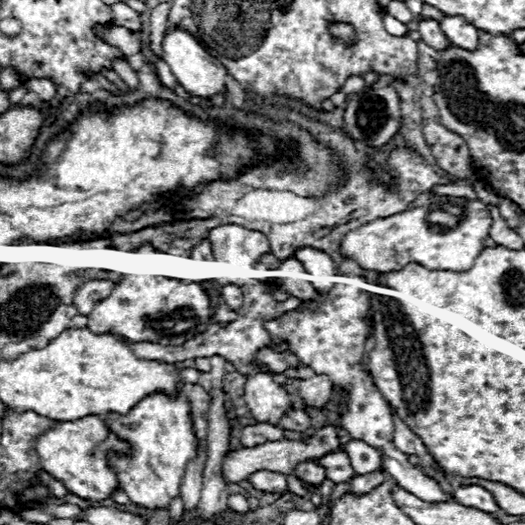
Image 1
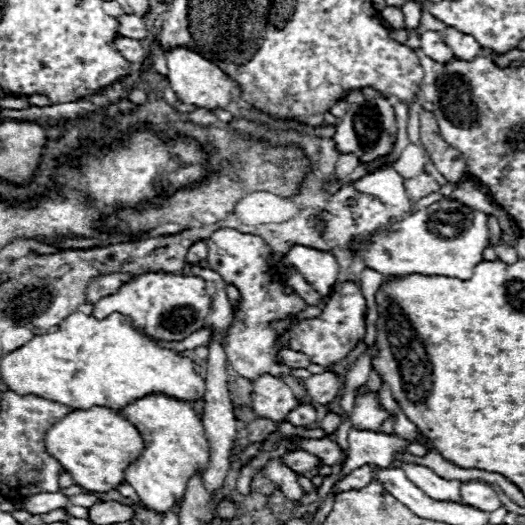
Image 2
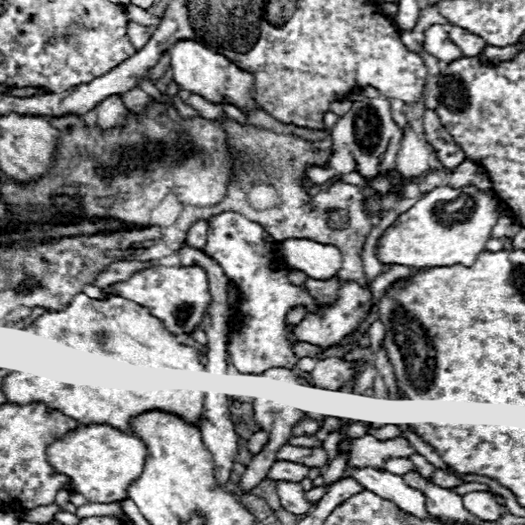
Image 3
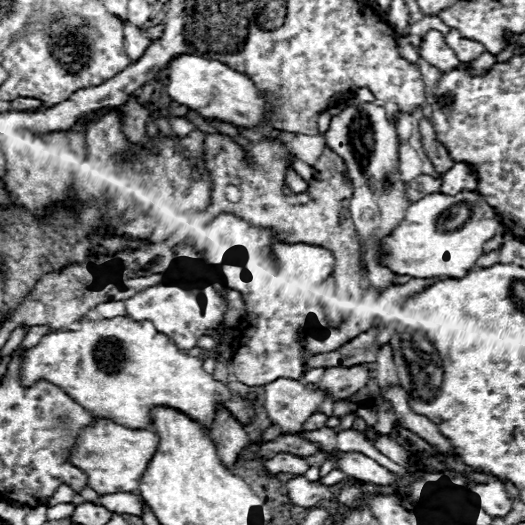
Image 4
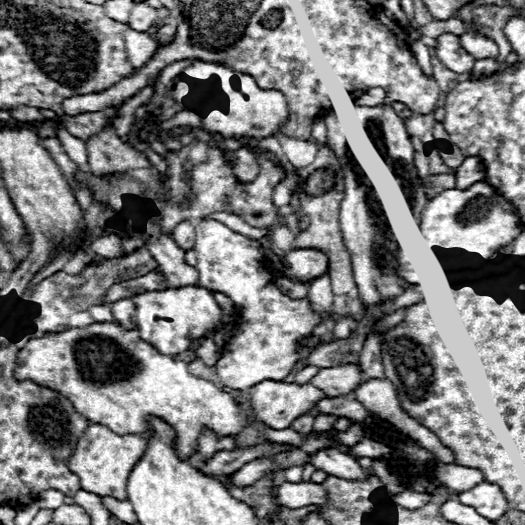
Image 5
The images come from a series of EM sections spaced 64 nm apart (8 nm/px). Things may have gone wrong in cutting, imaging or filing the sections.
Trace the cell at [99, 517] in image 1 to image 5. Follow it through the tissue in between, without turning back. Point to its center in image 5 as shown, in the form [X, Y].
[67, 516]

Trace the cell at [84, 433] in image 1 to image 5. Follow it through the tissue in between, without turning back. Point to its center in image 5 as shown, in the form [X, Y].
[103, 460]

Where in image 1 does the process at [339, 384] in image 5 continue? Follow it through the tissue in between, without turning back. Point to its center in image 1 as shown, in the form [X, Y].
[318, 392]

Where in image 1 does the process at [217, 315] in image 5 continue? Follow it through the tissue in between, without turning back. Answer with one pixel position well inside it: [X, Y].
[145, 307]

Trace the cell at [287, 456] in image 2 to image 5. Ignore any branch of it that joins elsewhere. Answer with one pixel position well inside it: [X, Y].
[246, 476]

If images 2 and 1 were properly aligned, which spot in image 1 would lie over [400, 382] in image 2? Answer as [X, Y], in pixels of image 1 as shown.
[399, 386]

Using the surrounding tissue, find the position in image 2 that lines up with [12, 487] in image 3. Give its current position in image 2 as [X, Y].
[13, 477]

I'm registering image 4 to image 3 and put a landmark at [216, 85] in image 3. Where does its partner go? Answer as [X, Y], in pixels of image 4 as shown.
[209, 94]

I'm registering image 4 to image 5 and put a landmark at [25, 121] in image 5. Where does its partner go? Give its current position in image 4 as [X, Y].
[30, 115]

